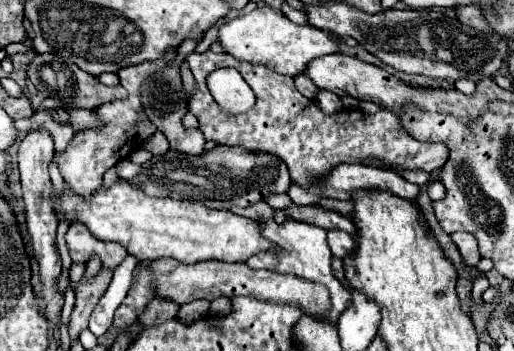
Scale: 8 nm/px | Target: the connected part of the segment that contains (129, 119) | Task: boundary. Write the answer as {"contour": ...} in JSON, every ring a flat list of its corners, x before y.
{"contour":[[168,48,166,54,158,60,150,60,150,62,142,62,138,66,130,66,130,68,122,68,118,72,120,84,128,90,128,98,126,100,114,100,108,102,104,106,100,106,100,110,96,110,98,118,106,120,106,128,104,130,84,130,84,132,76,132,76,136,72,138,70,146,64,150,64,154,56,154,54,160,58,162,58,168,64,176,64,180,76,190,76,194,88,198,88,194,92,194,92,190,96,186,100,186,102,182,102,174,116,166,120,160,128,158,132,150,136,150,136,146,142,144,144,138,148,138,156,126,148,120,148,116,144,114,144,106,140,102,140,88,144,84,146,78,150,78,152,74,156,74,158,70,162,70,164,66,168,66,170,62,176,60,176,50]]}

